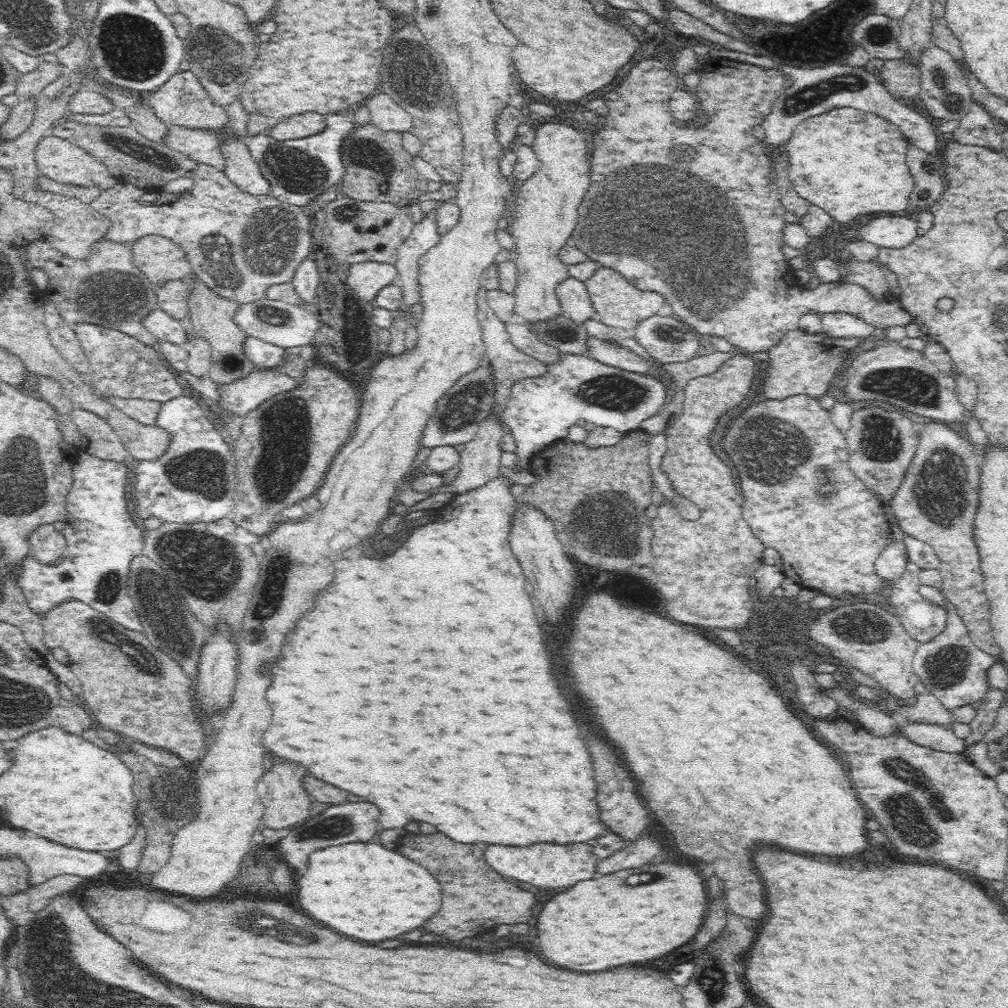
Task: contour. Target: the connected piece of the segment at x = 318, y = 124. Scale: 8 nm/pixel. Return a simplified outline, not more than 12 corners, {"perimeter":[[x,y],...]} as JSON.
{"perimeter":[[303,113],[276,121],[268,134],[296,140],[322,133],[325,115]]}

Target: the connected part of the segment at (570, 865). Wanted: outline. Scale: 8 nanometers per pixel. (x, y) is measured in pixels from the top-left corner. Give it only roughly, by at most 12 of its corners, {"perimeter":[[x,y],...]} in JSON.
{"perimeter":[[590,842],[488,846],[500,876],[536,888],[568,888],[594,876]]}

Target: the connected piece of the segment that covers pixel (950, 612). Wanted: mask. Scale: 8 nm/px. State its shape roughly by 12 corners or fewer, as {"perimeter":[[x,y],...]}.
{"perimeter":[[946,599],[944,628],[918,643],[912,670],[944,708],[989,690],[985,654]]}

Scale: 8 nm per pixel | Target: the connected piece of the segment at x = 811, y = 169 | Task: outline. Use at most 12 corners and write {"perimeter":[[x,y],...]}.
{"perimeter":[[836,108],[786,142],[800,198],[840,226],[908,209],[900,129]]}

